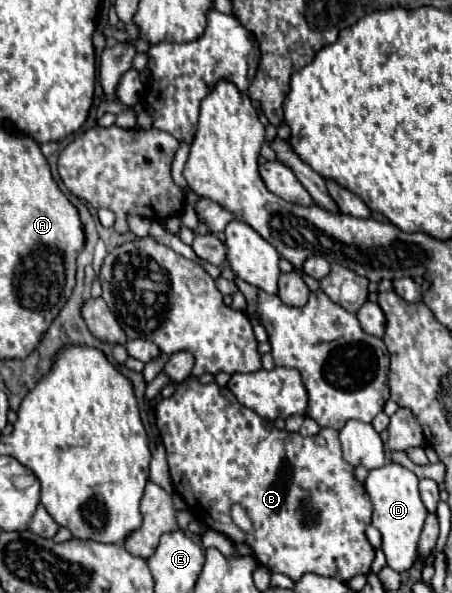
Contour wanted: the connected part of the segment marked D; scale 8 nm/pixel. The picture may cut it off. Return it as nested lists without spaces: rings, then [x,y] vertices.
[[[386,463],[384,467],[372,469],[366,477],[366,491],[372,499],[374,513],[372,513],[372,525],[382,535],[382,551],[386,555],[388,567],[392,567],[398,573],[408,571],[416,561],[416,545],[426,521],[426,507],[420,499],[418,491],[418,477],[402,467],[400,463]]]

